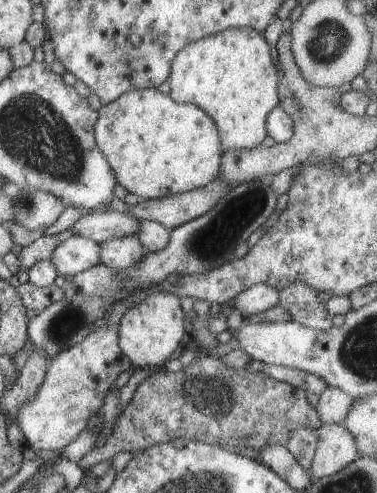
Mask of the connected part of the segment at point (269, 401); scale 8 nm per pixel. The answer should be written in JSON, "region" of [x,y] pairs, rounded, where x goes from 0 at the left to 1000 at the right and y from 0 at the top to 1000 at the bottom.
{"region":[[[533,708],[523,714],[517,730],[475,755],[446,755],[435,746],[401,751],[398,759],[358,783],[347,813],[337,815],[334,830],[316,840],[313,854],[305,856],[302,870],[281,888],[276,903],[252,907],[199,941],[218,959],[225,959],[241,945],[294,931],[313,917],[369,921],[406,901],[448,897],[472,886],[499,897],[552,899],[594,909],[647,905],[674,915],[708,901],[745,901],[756,907],[767,880],[782,868],[812,862],[820,868],[851,864],[804,793],[714,767],[684,751],[668,755],[647,748],[618,751],[597,742],[565,714]]]}

